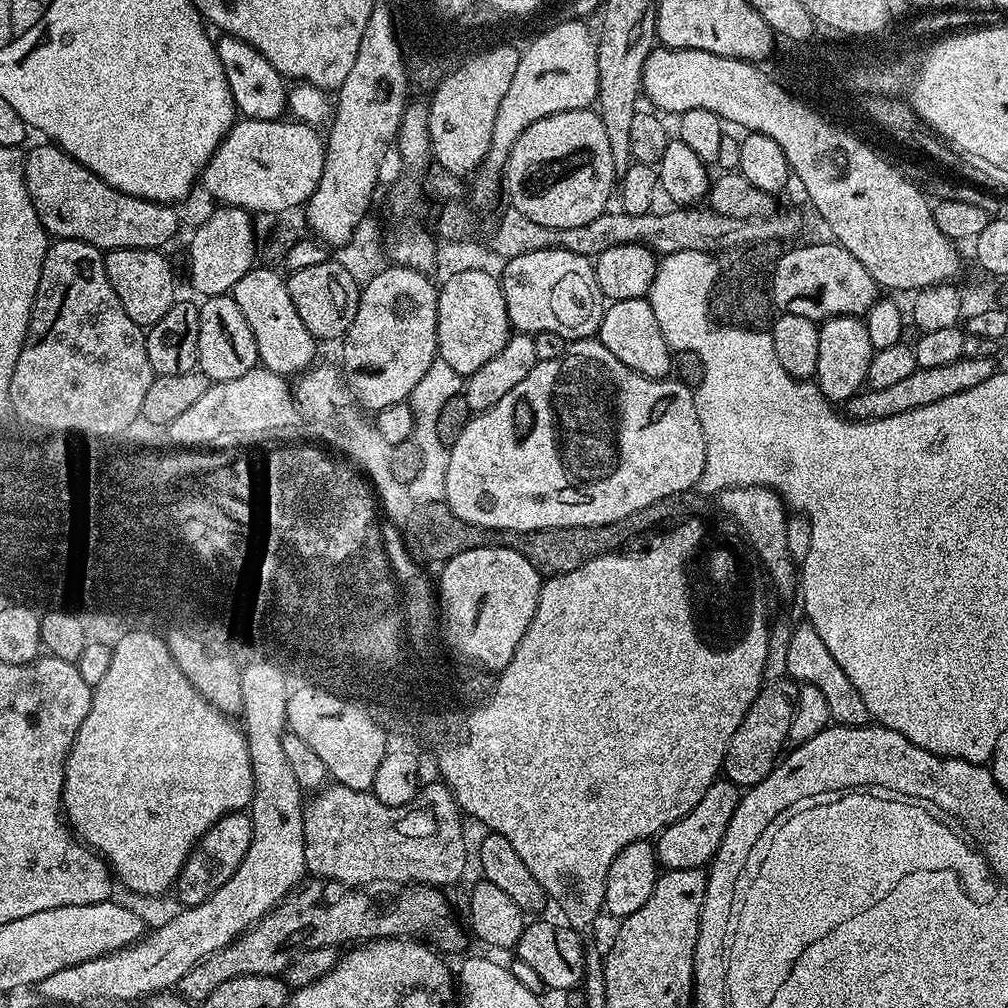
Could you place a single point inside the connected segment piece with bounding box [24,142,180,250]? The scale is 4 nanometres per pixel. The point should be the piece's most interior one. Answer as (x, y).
(72, 203)

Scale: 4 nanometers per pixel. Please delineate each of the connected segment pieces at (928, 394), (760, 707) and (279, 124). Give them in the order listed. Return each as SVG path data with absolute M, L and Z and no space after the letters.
M991 356L986 358L970 358L949 362L946 366L930 366L916 368L914 374L883 390L865 387L849 400L843 401L842 408L849 420L877 420L878 418L894 418L894 414L906 414L906 410L918 410L918 406L930 406L930 402L942 402L942 398L950 398L950 394L962 394L966 390L974 390L986 378L990 378L998 370L997 361Z
M783 679L776 680L773 684L772 681L765 683L754 698L746 718L742 718L742 726L738 726L738 730L734 730L734 738L730 738L722 772L741 789L750 789L765 780L776 767L789 743L788 731L791 720L795 717L798 688L791 679Z
M247 118L237 119L236 123L232 125L230 131L224 136L219 146L214 150L214 154L210 158L210 162L204 167L204 174L202 177L202 188L209 192L214 199L220 200L221 205L229 208L244 208L247 212L259 214L259 212L282 212L278 214L288 214L291 208L307 205L310 197L314 194L314 190L318 186L318 182L322 178L322 170L324 169L324 150L326 147L326 140L323 135L320 136L315 127L311 124L301 123L295 118L281 118L279 120L250 120Z

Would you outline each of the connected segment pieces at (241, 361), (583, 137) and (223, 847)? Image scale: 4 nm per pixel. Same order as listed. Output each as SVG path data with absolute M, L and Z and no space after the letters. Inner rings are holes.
M229 294L226 296L207 297L199 305L198 318L198 361L199 371L208 377L209 381L242 378L251 368L257 367L258 357L254 334L250 334L250 326L242 310L238 310L238 302Z
M591 107L579 108L578 110L566 110L558 114L550 114L546 118L538 118L538 122L534 122L530 126L526 126L526 130L522 130L522 134L514 142L514 146L508 155L508 163L505 164L502 173L502 180L508 183L508 201L507 203L518 209L522 214L526 214L526 218L530 218L530 222L539 222L541 226L558 226L565 228L566 226L586 226L586 222L594 222L594 218L598 218L609 207L608 199L613 199L614 189L618 184L618 170L614 166L614 158L610 154L610 142L606 138L606 126L602 126L602 118L599 111L593 110Z
M232 812L229 816L223 816L192 848L192 852L186 858L186 862L180 871L180 877L176 879L174 893L181 901L179 902L185 908L193 908L214 890L218 890L225 882L236 874L242 858L246 858L246 850L250 850L252 841L252 817L244 812Z

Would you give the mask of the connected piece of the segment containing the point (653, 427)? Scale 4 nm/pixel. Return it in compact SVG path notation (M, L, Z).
M599 338L571 341L558 358L537 360L530 374L527 374L518 386L507 391L495 406L490 406L490 410L475 413L471 417L472 421L457 434L456 441L451 441L444 500L450 506L450 510L458 514L458 518L474 526L533 532L547 528L613 524L631 518L635 512L641 512L646 506L656 504L660 500L679 497L698 482L702 466L706 462L706 444L702 438L702 422L698 422L693 389L688 389L680 380L672 379L651 380L630 370L630 366L618 362L618 358L614 358L614 354L610 354L610 350L602 346Z

